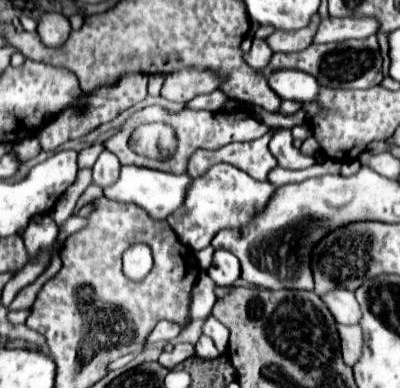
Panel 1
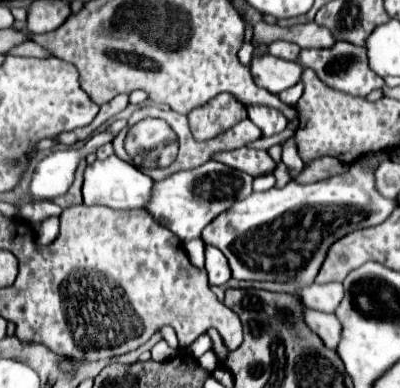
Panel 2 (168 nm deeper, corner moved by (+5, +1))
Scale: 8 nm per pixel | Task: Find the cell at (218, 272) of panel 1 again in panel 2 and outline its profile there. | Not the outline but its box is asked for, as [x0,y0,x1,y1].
[205,247,231,285]

